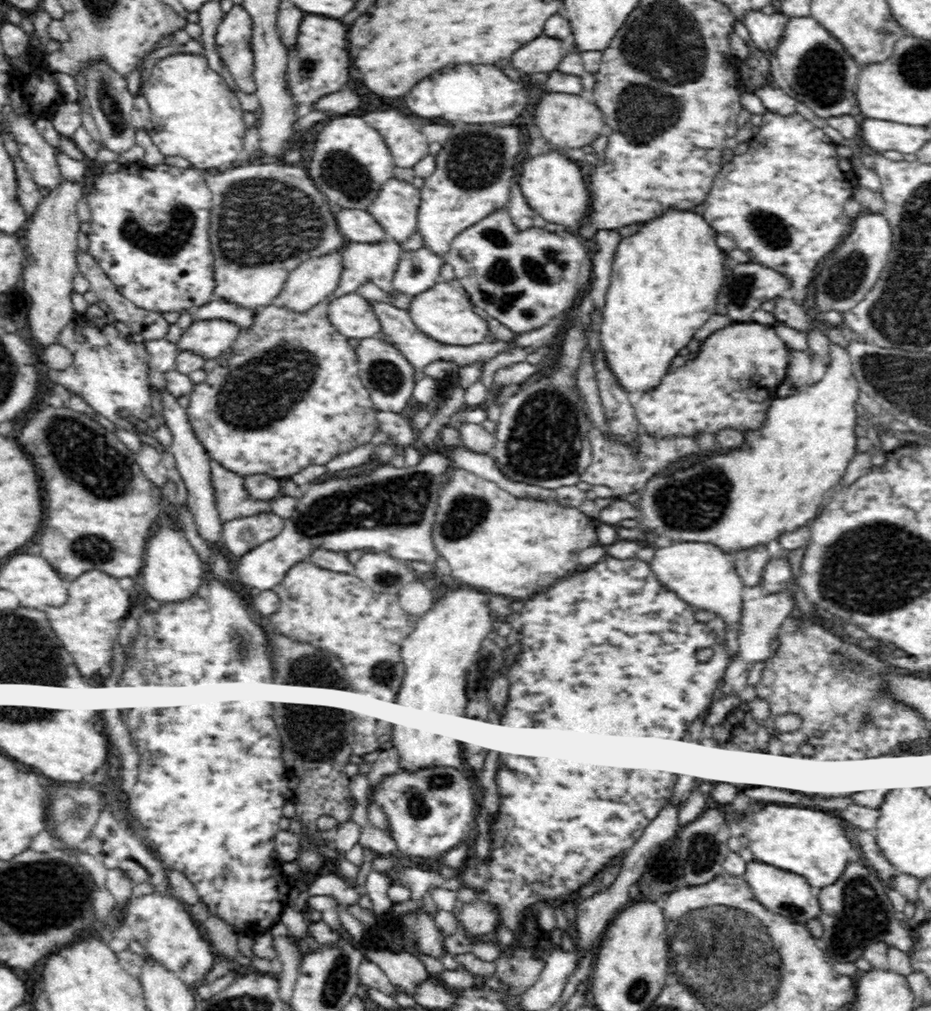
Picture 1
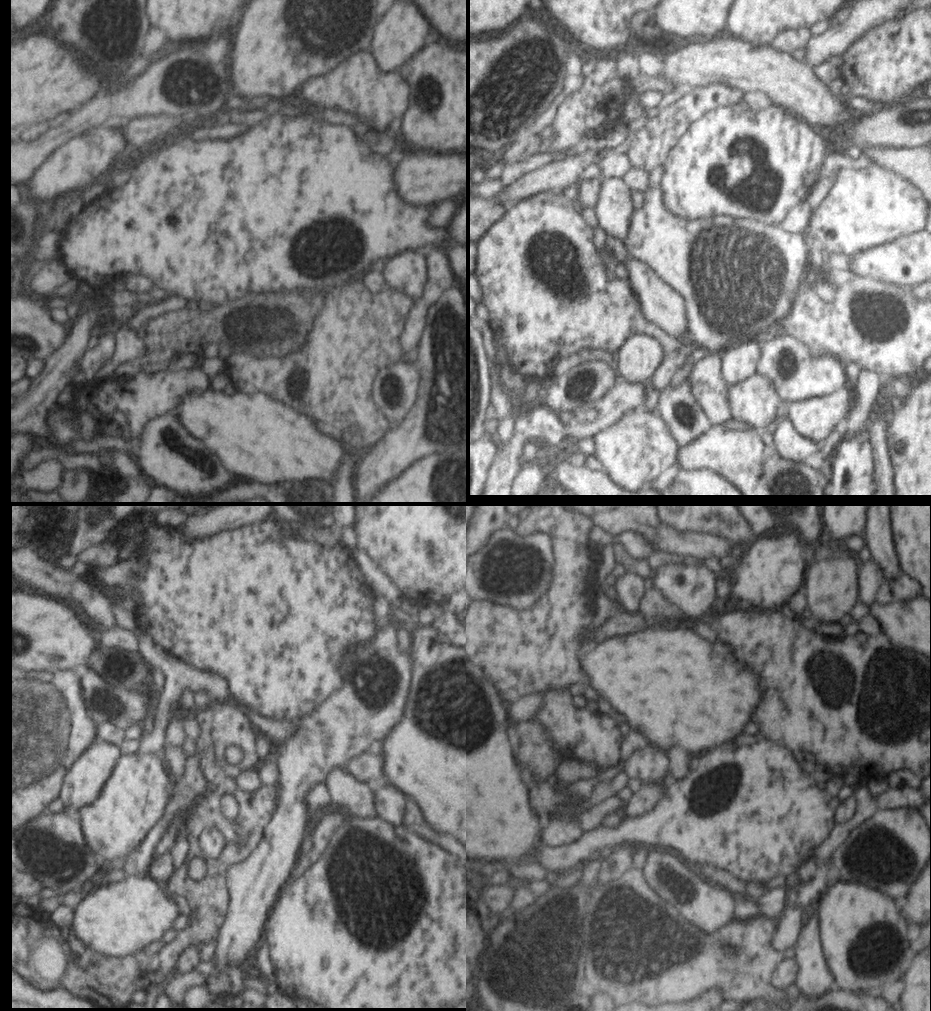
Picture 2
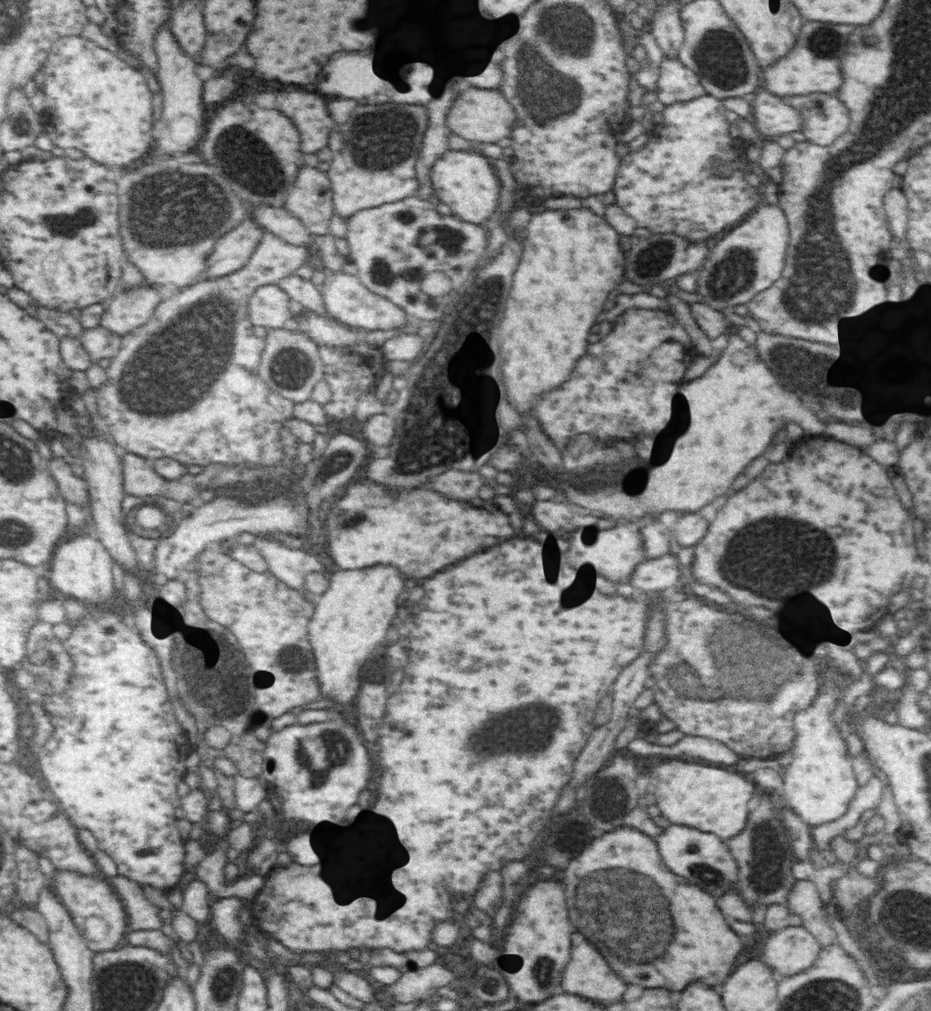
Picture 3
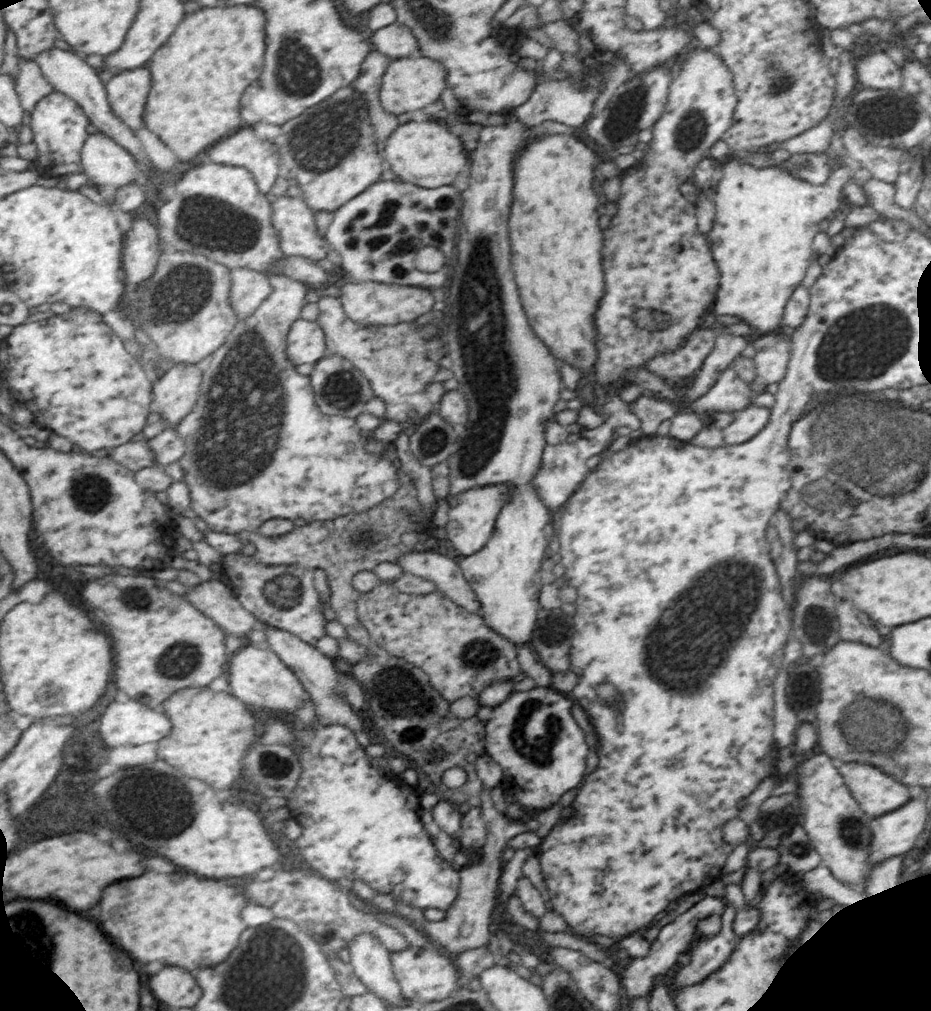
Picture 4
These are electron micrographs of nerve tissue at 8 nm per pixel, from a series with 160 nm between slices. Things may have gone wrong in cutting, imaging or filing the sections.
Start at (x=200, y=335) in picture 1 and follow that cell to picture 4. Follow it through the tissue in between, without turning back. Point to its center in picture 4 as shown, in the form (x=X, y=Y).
(x=177, y=394)

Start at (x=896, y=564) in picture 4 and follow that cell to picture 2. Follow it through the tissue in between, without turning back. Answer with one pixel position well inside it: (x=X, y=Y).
(x=133, y=799)

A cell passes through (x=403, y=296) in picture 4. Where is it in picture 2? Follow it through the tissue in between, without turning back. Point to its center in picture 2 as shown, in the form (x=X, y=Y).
(x=638, y=448)

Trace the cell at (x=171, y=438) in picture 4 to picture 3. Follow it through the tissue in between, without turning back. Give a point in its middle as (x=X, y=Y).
(x=100, y=344)

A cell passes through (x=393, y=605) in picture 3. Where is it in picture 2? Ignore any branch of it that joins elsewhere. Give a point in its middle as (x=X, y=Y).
(x=260, y=440)

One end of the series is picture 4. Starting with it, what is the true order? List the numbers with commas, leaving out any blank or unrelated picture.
4, 3, 1, 2

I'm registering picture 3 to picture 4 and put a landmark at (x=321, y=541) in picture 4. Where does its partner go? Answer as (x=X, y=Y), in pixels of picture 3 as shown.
(x=204, y=489)

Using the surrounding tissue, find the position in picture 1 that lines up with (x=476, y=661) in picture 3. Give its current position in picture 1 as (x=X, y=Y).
(x=573, y=668)

